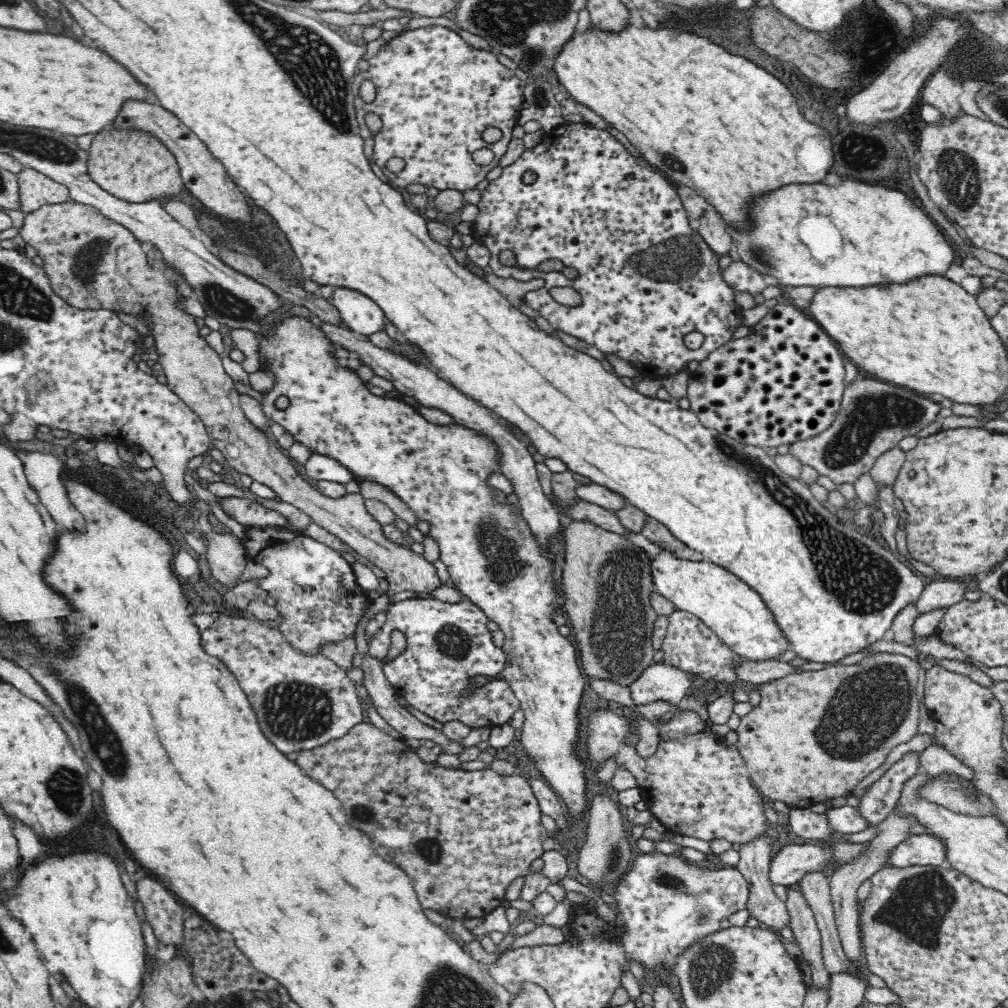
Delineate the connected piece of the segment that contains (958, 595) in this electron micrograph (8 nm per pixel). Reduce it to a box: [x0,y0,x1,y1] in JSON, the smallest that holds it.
[916,578,966,616]

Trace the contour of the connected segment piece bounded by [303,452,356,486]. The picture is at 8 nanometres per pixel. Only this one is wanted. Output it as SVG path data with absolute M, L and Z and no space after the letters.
M312 452L303 465L304 470L306 470L306 476L314 480L340 482L344 486L347 482L356 480L354 474L337 460L317 452Z

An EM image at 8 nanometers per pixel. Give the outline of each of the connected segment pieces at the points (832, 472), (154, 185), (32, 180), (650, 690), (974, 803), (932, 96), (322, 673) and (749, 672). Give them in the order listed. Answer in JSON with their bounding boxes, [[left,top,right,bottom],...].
[[789,379,940,486],[87,128,184,203],[17,169,68,214],[629,662,692,707],[916,772,997,817],[920,67,962,118],[200,616,364,754],[736,659,794,685]]

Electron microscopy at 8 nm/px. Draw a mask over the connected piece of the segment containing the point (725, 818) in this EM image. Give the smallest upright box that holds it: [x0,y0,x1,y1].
[588,710,771,847]

